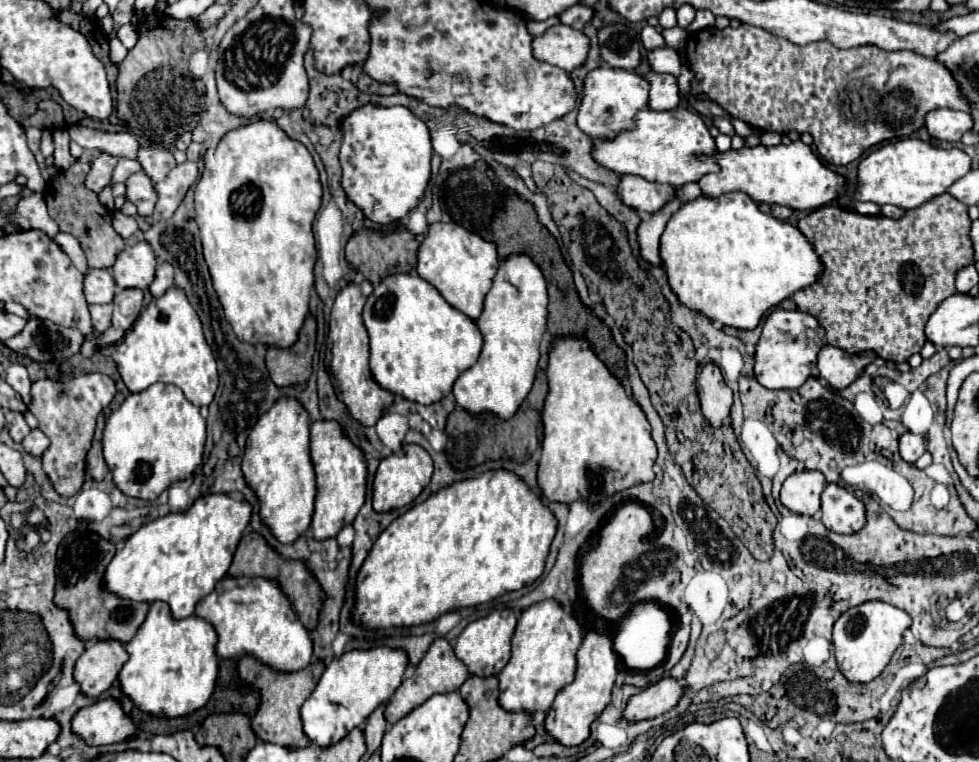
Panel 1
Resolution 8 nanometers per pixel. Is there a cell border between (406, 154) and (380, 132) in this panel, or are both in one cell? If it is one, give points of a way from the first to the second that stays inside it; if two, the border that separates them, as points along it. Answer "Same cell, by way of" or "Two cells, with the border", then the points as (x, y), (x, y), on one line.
Same cell, by way of (392, 146)

